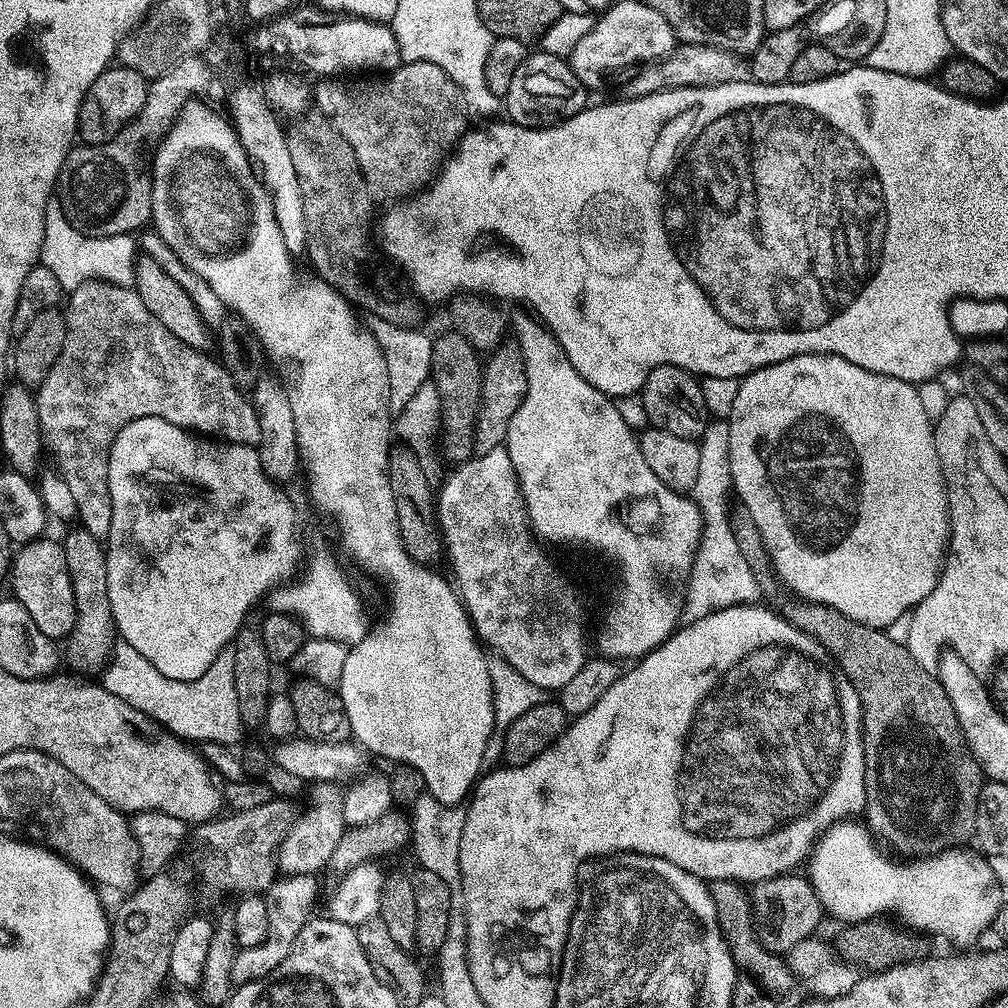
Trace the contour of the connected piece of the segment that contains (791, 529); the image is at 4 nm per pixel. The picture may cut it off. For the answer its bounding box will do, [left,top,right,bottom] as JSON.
[727,354,948,629]

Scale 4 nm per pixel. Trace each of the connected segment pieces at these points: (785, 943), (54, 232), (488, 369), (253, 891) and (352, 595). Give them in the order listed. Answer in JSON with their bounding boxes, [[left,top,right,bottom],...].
[[750,874,822,954],[40,202,138,290],[472,339,527,453],[187,798,294,898],[267,536,370,646]]

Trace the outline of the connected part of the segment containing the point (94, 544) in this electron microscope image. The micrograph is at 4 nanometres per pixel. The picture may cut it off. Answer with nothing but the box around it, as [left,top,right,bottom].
[63,527,118,674]

